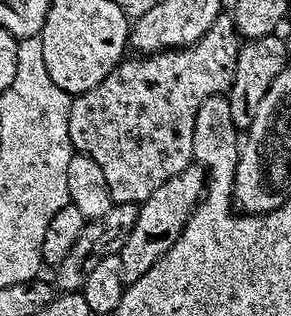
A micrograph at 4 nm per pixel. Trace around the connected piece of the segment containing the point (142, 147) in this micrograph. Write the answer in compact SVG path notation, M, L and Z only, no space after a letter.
M216 23L201 39L181 49L169 49L161 53L139 55L136 61L120 60L114 71L105 75L97 87L78 94L67 110L67 139L76 154L93 159L99 166L104 182L114 204L138 206L161 183L173 179L181 170L192 164L193 119L195 109L205 99L222 94L231 84L235 70L237 37L230 24Z

